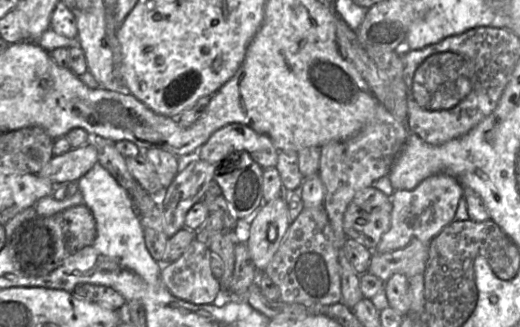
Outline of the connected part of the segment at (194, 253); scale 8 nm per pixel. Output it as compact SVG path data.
M196 237L176 261L161 265L164 286L180 300L195 305L213 303L221 287L211 272L212 255L203 238Z

